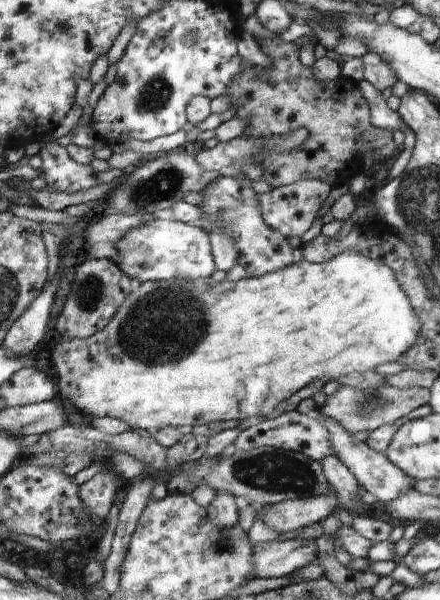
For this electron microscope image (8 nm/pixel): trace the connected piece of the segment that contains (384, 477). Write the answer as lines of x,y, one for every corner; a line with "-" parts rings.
316,415
321,420
322,424
328,428
329,435
332,437
333,449
336,456
343,462
343,465
353,473
359,485
366,489
371,495
375,495
378,501
389,503
395,501
397,497
413,491
413,477
405,475
392,461
387,459
387,456
382,453
377,453
373,449
369,449
365,442
359,443
352,433
347,429
343,429
337,421
333,419
325,419
321,415

